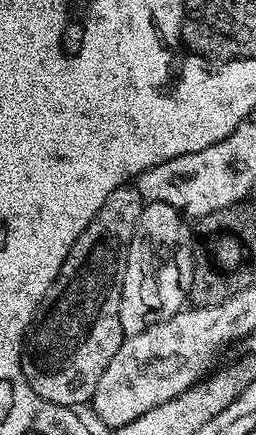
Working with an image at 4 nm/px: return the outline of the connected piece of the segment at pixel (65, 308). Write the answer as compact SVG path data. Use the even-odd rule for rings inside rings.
M135 185L114 188L86 232L78 236L24 339L22 372L42 400L62 408L91 403L94 388L124 343L120 301L128 249L146 203Z

